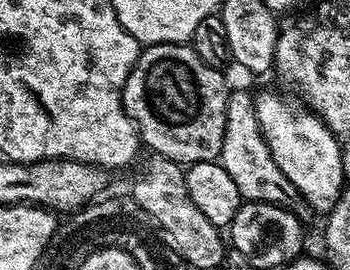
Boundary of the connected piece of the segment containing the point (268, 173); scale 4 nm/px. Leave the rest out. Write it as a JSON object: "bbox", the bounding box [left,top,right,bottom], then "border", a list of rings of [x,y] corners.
{"bbox":[220,89,311,219],"border":[[[234,89],[228,99],[226,108],[226,122],[224,123],[224,143],[222,144],[222,156],[220,164],[224,171],[236,183],[236,191],[240,191],[243,202],[259,201],[260,203],[272,203],[284,207],[289,213],[295,213],[303,219],[311,216],[310,205],[288,183],[288,175],[276,167],[276,159],[272,159],[268,143],[262,134],[260,119],[256,119],[255,94],[246,89]]]}

